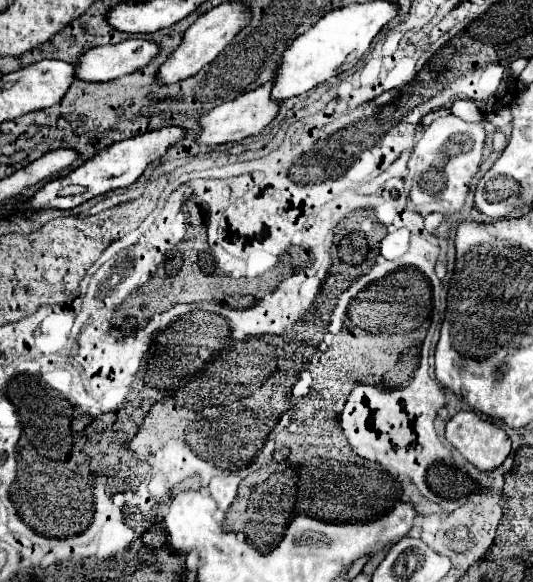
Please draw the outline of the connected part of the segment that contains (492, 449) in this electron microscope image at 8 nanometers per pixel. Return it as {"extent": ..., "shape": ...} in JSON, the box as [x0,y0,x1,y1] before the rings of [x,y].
{"extent":[446,411,510,471],"shape":[[[460,411],[446,423],[446,439],[480,471],[492,471],[510,455],[510,439],[504,429],[476,415]]]}

